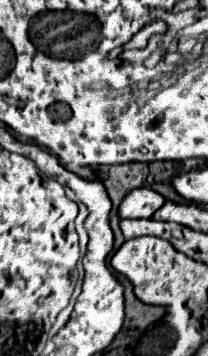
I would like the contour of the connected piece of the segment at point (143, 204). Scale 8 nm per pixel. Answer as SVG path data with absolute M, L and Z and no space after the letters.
M136 188L132 190L120 204L122 218L152 218L158 208L166 202L164 196L150 188Z

